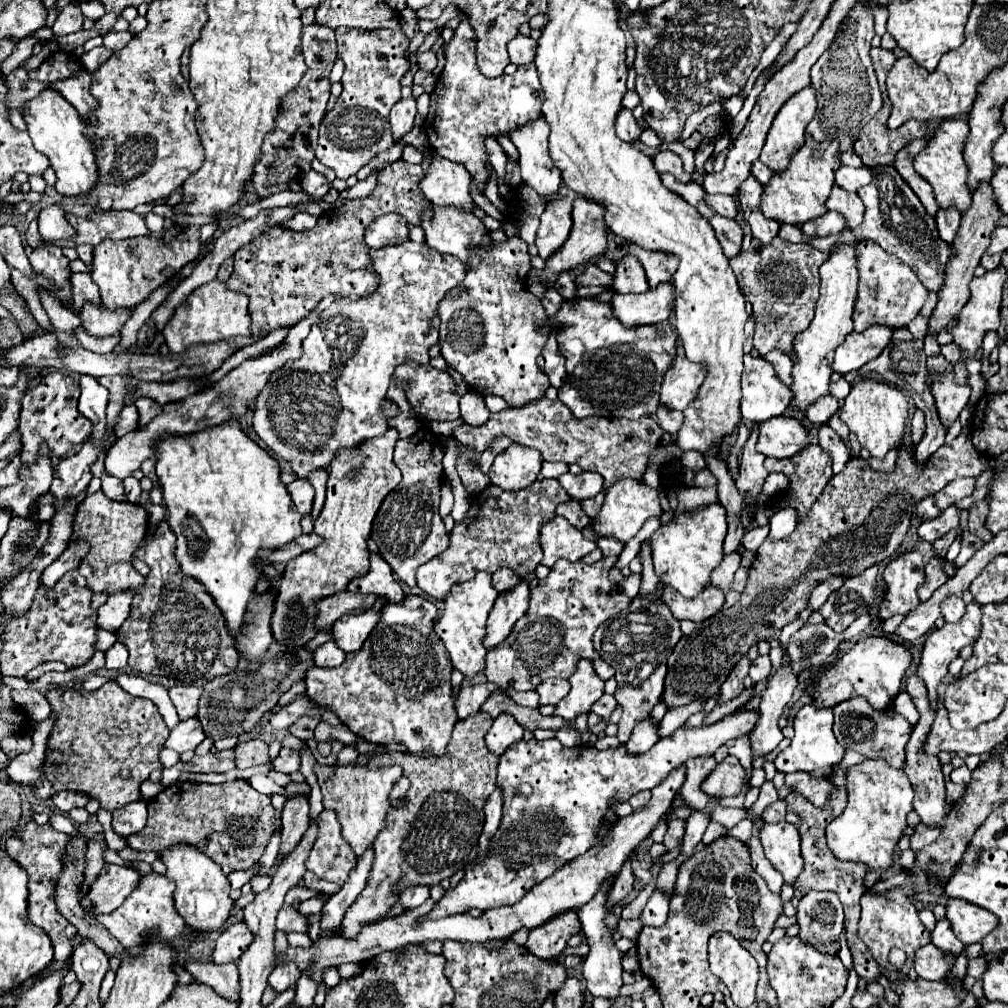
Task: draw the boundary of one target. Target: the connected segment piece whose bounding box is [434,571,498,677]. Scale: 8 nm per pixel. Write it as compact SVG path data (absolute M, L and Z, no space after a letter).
M478 571L478 575L474 579L470 579L466 583L456 583L456 587L452 587L450 595L444 599L444 613L434 623L434 633L444 641L446 649L450 653L452 667L462 671L464 677L474 677L476 673L480 673L484 669L486 649L482 645L482 639L486 635L486 619L494 607L496 597L498 597L498 593L492 587L490 573Z

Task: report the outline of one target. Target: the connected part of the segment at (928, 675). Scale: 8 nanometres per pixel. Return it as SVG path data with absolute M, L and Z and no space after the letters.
M976 601L974 603L968 603L966 605L966 615L958 623L946 623L942 629L934 629L926 637L924 647L922 647L920 665L922 665L922 679L924 679L926 687L928 687L928 695L930 695L932 709L936 709L936 689L942 683L942 679L948 675L948 665L952 663L952 659L958 657L959 651L964 645L974 645L976 643L976 639L980 635L980 629L982 629L980 617L982 617L980 605Z

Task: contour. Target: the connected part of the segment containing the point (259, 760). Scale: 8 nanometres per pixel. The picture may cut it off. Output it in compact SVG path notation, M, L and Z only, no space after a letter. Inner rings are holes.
M260 739L242 741L236 747L236 767L248 769L252 765L264 765L268 763L268 747Z

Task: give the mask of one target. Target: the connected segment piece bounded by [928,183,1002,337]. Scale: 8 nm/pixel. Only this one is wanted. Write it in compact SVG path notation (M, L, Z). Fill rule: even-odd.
M982 183L976 193L972 195L972 205L968 211L962 213L962 223L958 229L958 235L954 237L954 245L952 245L952 257L950 263L946 263L946 275L944 275L944 283L938 291L938 303L934 307L934 315L930 317L930 327L928 327L928 335L936 337L940 331L944 331L946 327L954 325L954 321L958 319L958 313L962 311L962 307L966 305L970 291L968 291L968 283L974 277L974 269L980 263L980 257L984 255L986 247L990 245L990 235L996 229L996 221L1002 213L998 211L998 205L994 203L994 195L990 189L990 183Z

